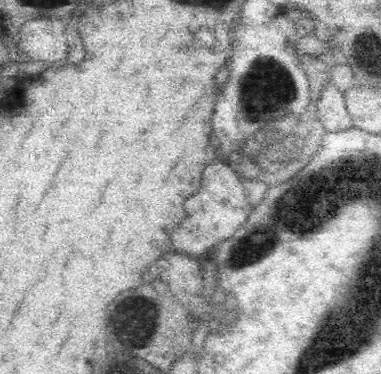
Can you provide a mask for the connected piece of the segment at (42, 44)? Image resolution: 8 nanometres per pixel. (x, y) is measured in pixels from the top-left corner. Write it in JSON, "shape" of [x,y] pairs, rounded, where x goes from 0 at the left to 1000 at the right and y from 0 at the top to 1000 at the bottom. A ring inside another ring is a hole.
{"shape":[[[84,51],[71,53],[63,75],[50,75],[42,110],[81,160],[115,166],[152,166],[184,144],[173,61],[157,51]]]}

